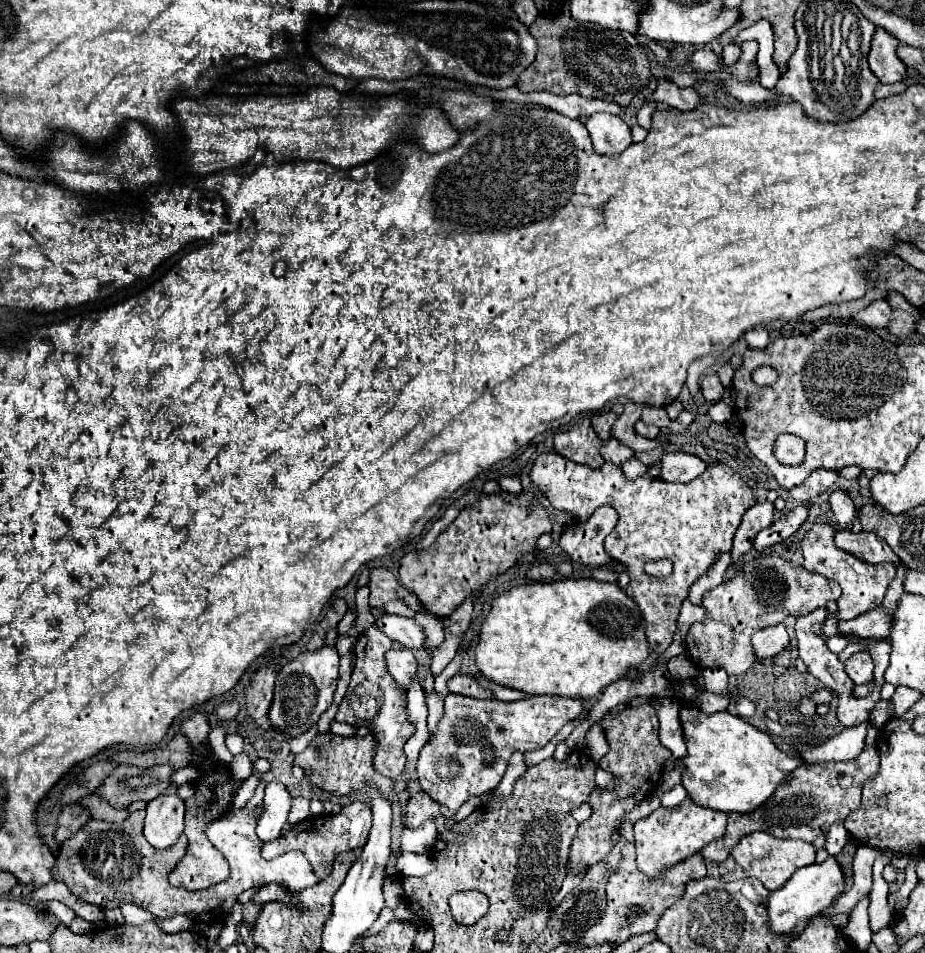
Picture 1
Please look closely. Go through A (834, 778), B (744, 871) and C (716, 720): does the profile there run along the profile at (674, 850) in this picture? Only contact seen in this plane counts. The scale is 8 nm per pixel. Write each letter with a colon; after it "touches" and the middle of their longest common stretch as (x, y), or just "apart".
A: touches (718, 838)
B: apart
C: touches (705, 807)

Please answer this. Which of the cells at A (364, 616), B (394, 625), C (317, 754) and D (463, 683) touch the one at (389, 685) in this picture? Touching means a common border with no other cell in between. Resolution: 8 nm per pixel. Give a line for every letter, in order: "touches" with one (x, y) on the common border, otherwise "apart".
A: touches (366, 629)
B: touches (384, 632)
C: touches (373, 759)
D: apart

